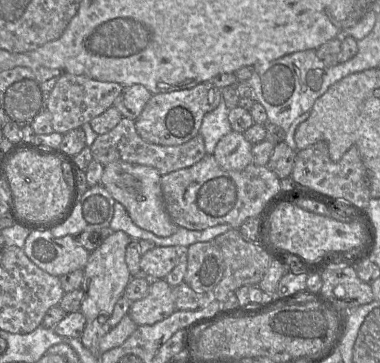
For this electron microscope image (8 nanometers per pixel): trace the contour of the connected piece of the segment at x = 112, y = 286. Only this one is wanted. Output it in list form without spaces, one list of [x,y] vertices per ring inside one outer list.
[[[123,231],[112,232],[103,243],[90,252],[87,264],[83,268],[83,281],[81,288],[85,292],[80,312],[87,321],[94,321],[98,317],[109,317],[116,302],[123,296],[125,288],[131,279],[125,261],[126,247],[130,236]]]

